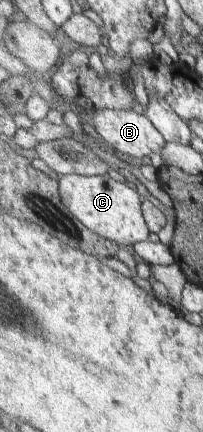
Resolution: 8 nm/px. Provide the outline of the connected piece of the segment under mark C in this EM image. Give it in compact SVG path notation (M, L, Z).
M107 174L63 175L59 176L59 182L63 204L87 229L125 247L148 241L151 230L144 218L144 202L141 202L139 192L129 182L113 180Z

